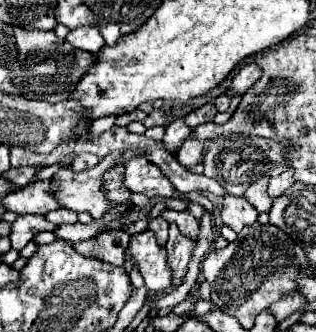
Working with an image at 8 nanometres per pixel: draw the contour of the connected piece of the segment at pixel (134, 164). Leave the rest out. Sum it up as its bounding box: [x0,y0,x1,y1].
[124,158,180,198]

